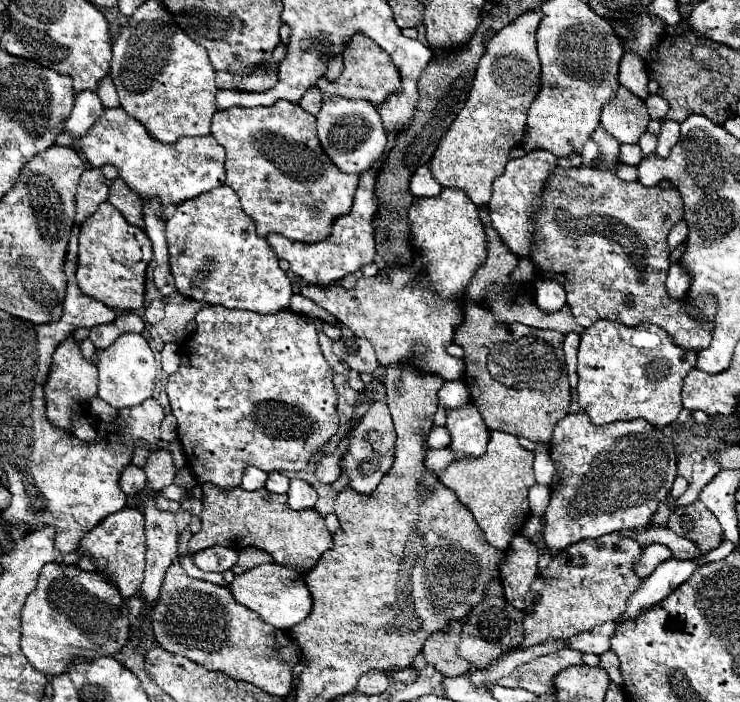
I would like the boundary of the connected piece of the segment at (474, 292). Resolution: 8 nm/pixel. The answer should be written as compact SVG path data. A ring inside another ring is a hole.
M482 207L482 223L486 227L486 235L488 235L488 259L480 265L478 273L474 275L472 283L466 287L464 295L476 303L484 303L500 323L524 323L528 327L536 327L536 329L554 329L554 331L560 331L562 335L568 335L568 333L582 333L584 329L574 321L572 313L570 313L570 307L562 307L560 311L556 313L542 313L534 301L528 297L528 291L524 289L526 285L516 285L512 283L512 279L508 277L510 271L516 267L518 263L518 257L502 243L502 239L498 237L498 233L492 229L490 225L490 217L488 217L488 209Z

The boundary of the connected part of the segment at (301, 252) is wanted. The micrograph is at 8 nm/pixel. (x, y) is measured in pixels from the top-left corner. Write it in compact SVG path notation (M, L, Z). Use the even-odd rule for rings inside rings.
M366 171L360 175L360 183L356 189L354 205L348 215L342 215L332 229L332 235L322 241L322 243L296 243L290 241L282 235L268 235L268 243L274 249L278 259L284 259L290 263L290 271L294 271L298 277L306 279L308 283L314 285L326 285L332 281L342 279L348 273L358 271L362 265L372 263L376 255L376 245L374 245L374 227L372 227L372 217L376 213L376 199L374 199L374 183L376 183L376 173Z

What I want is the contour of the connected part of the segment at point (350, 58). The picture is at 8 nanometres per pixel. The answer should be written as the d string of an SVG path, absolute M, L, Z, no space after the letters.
M358 33L358 35L350 37L346 47L344 47L344 51L342 51L342 57L344 57L344 71L342 71L342 75L334 83L330 83L326 79L318 79L316 81L324 97L342 95L342 97L348 97L348 99L366 99L366 101L370 101L374 105L380 105L390 95L402 91L402 87L400 87L402 79L400 79L398 69L394 67L392 59L386 55L386 51L382 51L366 35Z

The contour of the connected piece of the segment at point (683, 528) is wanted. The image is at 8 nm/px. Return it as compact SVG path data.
M702 501L688 507L676 507L666 527L696 543L700 551L698 557L706 557L722 543L722 527L718 527L718 519L710 515L710 509Z

